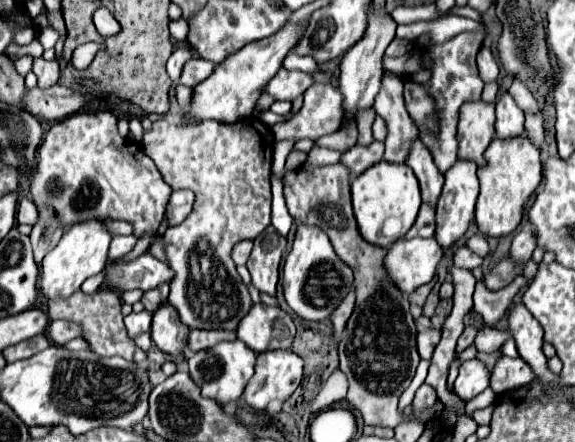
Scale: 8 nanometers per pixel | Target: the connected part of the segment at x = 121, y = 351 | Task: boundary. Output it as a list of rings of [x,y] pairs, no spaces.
[[[107,286],[99,288],[95,294],[75,292],[69,300],[51,300],[49,302],[49,318],[51,320],[73,320],[83,326],[83,338],[91,344],[91,350],[99,356],[121,356],[125,360],[133,360],[135,342],[129,340],[123,314],[121,314],[121,294]]]

